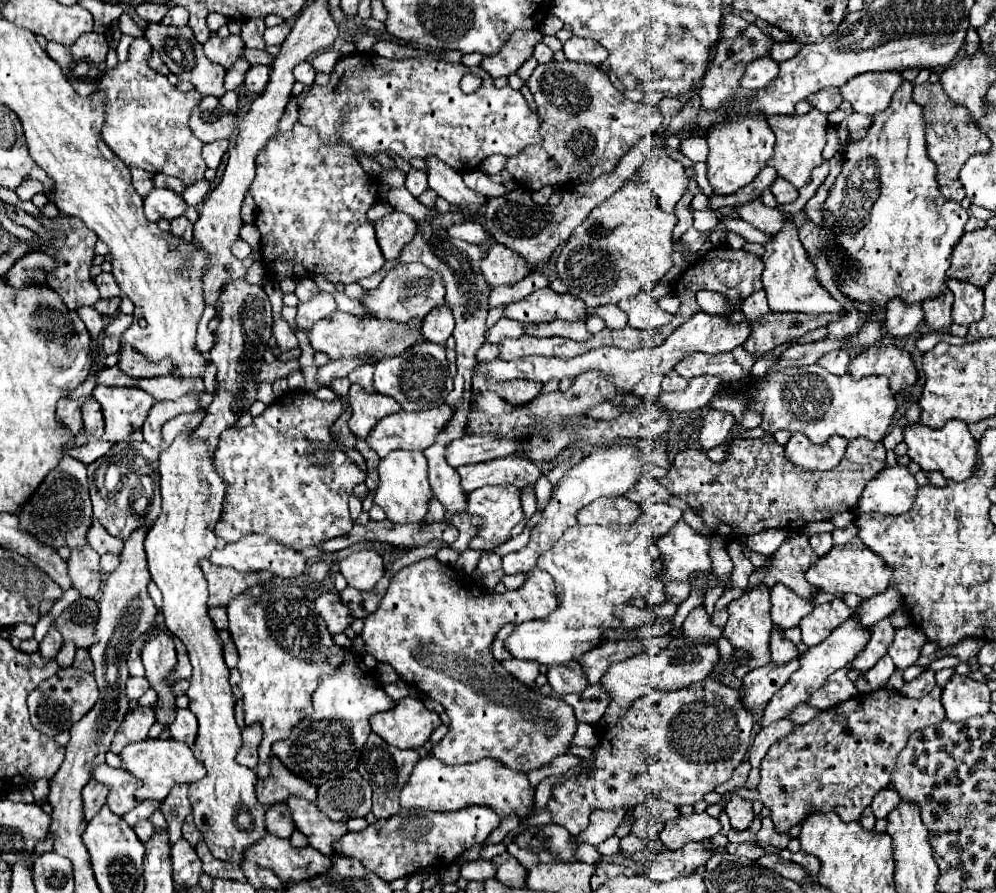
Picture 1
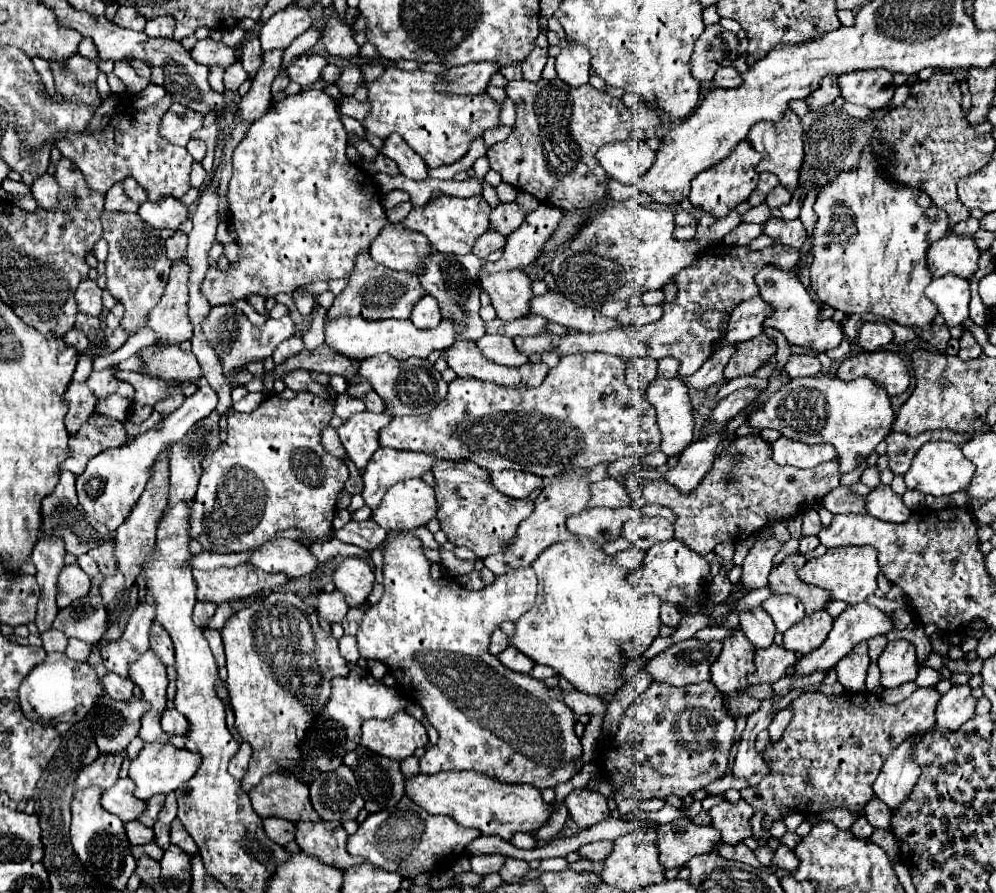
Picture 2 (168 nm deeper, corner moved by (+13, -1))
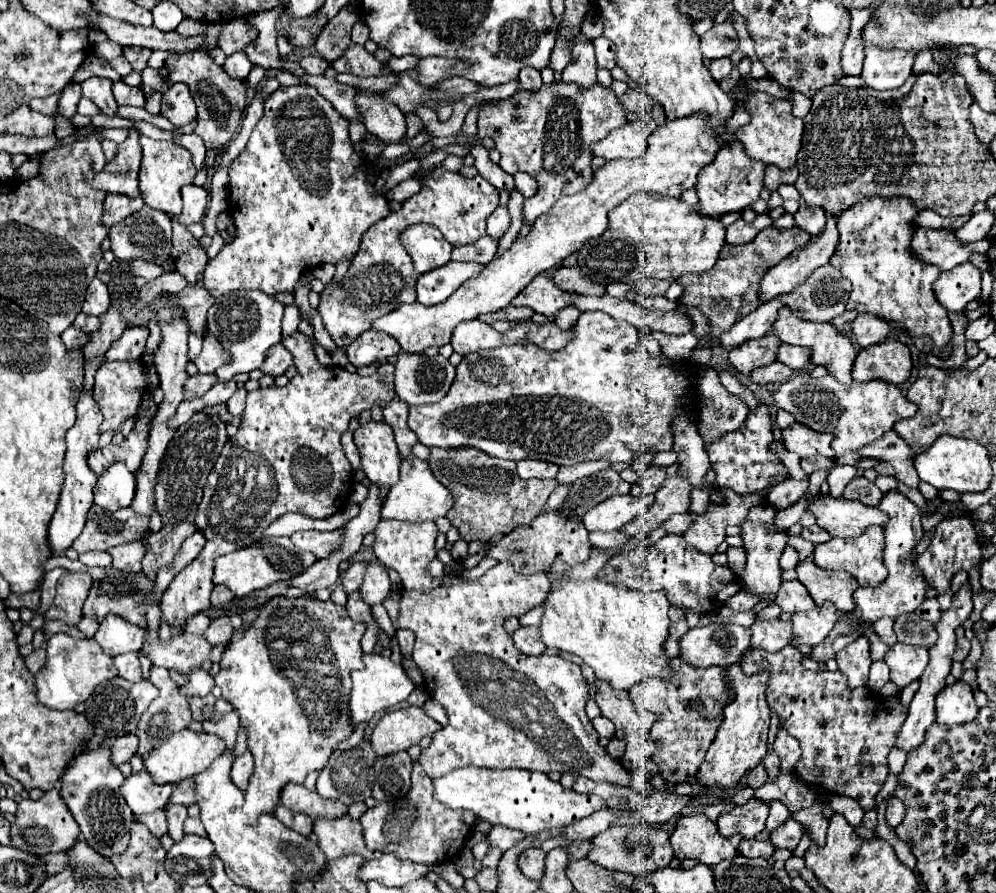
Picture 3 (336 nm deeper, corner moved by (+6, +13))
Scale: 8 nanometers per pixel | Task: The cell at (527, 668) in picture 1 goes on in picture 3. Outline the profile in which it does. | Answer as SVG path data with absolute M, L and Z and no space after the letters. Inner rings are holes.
M519 628L517 632L513 632L513 640L515 646L527 656L539 656L545 652L545 644L539 638L539 628Z

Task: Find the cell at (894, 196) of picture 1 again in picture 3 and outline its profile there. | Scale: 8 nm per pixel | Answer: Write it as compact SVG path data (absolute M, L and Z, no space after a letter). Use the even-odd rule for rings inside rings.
M865 198L857 206L839 214L839 246L831 264L837 266L845 278L851 280L853 292L847 310L867 312L893 324L897 332L917 338L931 338L937 348L945 348L951 340L951 324L947 310L937 302L931 284L941 274L939 268L923 264L911 250L913 216L917 208L907 198L885 200Z

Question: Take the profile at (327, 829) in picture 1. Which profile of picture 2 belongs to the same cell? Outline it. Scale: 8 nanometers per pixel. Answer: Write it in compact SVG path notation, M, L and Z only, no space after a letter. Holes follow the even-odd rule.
M296 822L296 842L302 852L318 856L322 862L336 868L364 862L346 852L346 830L338 822Z

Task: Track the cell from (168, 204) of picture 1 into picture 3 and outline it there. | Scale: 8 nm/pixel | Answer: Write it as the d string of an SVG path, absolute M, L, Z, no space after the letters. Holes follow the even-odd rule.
M187 184L181 190L183 194L183 212L177 216L181 224L195 224L201 222L207 210L207 190L195 184Z

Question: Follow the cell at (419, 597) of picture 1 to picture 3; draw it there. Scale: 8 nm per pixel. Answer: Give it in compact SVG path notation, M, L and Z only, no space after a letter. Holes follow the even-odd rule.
M381 520L375 528L375 544L373 544L373 552L377 556L377 560L385 566L385 568L393 568L399 576L401 576L401 582L403 582L403 596L401 596L401 612L399 612L399 626L401 628L407 628L407 630L413 630L415 632L415 648L413 648L413 660L415 664L421 668L423 676L425 676L425 682L427 682L427 692L433 700L441 702L447 710L447 716L449 716L449 724L433 734L433 740L431 740L431 746L427 750L421 752L421 766L425 770L425 774L429 778L437 778L437 776L445 776L445 772L451 772L453 768L459 768L463 764L473 764L473 766L483 766L483 768L521 768L521 770L533 770L533 772L543 772L543 774L549 774L553 770L557 772L571 772L571 774L577 774L577 776L585 776L585 778L593 778L593 780L601 780L601 782L609 782L609 784L615 784L615 786L621 786L621 788L627 788L633 784L633 772L623 768L623 764L615 758L611 758L605 748L599 744L599 734L595 732L591 720L587 718L585 714L585 704L589 700L589 684L587 680L583 678L581 674L581 668L569 660L563 660L561 656L547 656L547 654L541 654L541 656L525 656L521 654L515 644L513 644L513 638L511 634L505 632L503 624L507 618L511 616L521 616L525 612L529 612L531 608L537 608L545 602L545 596L549 592L549 576L547 574L533 574L533 576L521 576L513 570L513 566L509 562L499 562L495 568L491 568L487 574L483 574L477 582L463 582L459 580L457 576L443 576L443 578L433 578L429 572L427 572L427 566L429 562L437 556L435 552L435 538L437 538L437 526L435 522L421 522L421 524L413 524L413 522L399 522L399 520Z

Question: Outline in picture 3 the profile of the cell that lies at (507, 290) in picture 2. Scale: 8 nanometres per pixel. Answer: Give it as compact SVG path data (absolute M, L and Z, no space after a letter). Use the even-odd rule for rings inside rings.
M539 274L533 278L527 288L517 294L517 298L511 302L513 306L529 306L537 314L543 314L547 318L555 318L555 314L567 306L571 306L571 296L563 290L559 290L553 280L545 274Z

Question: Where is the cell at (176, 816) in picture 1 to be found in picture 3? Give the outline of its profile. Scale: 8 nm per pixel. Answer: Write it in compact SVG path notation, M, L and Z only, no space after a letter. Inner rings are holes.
M169 806L167 808L167 822L169 822L169 836L173 840L181 840L185 834L183 834L183 822L187 818L187 808L183 806Z

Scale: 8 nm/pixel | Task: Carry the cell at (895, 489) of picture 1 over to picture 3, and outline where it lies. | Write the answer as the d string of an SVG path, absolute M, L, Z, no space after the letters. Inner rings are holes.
M887 492L879 504L879 510L889 516L889 520L883 524L885 530L885 546L883 546L883 562L889 568L889 576L875 588L857 588L853 598L855 604L861 608L861 614L865 620L879 620L885 616L897 618L899 614L907 614L919 608L919 604L925 600L925 594L929 590L929 582L925 576L921 576L921 570L915 566L917 554L911 550L919 544L923 536L921 528L921 516L917 506L907 500L901 492Z

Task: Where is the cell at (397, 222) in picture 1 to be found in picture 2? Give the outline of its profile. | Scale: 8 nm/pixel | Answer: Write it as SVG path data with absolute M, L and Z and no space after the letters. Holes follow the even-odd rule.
M400 222L386 224L370 244L374 262L392 270L410 270L416 274L420 272L422 258L426 258L430 250L432 246L424 234L406 230Z

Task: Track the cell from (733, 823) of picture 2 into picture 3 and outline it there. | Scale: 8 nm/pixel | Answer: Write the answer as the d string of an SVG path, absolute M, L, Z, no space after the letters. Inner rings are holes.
M757 798L749 800L743 806L737 806L735 810L723 814L717 820L717 828L721 836L735 836L741 834L743 838L757 838L765 830L769 806Z

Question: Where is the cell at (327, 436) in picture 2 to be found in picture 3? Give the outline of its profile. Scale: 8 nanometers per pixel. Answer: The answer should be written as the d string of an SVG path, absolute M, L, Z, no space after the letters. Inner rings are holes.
M351 430L343 434L341 444L343 444L343 450L345 450L349 462L351 462L353 472L357 472L357 470L361 468L361 460L359 460L359 450L357 450L357 446L355 446L355 442L353 442L353 432L351 432Z

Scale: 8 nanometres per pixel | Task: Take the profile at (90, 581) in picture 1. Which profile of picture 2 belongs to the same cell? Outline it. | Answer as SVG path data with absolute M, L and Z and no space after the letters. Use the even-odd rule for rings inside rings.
M70 564L62 568L58 576L58 596L56 596L58 608L64 608L76 598L86 596L88 590L90 590L90 578L80 570L78 564Z

